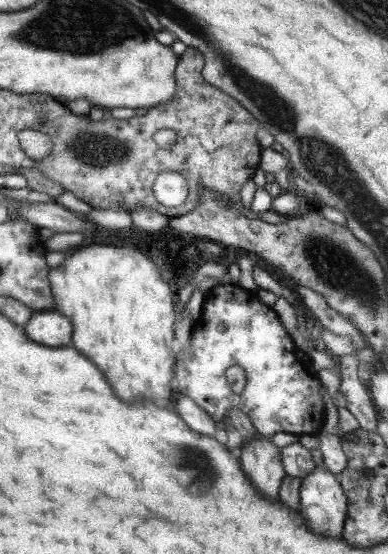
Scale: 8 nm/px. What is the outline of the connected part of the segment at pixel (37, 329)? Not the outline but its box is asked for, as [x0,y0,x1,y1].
[23,311,73,347]

